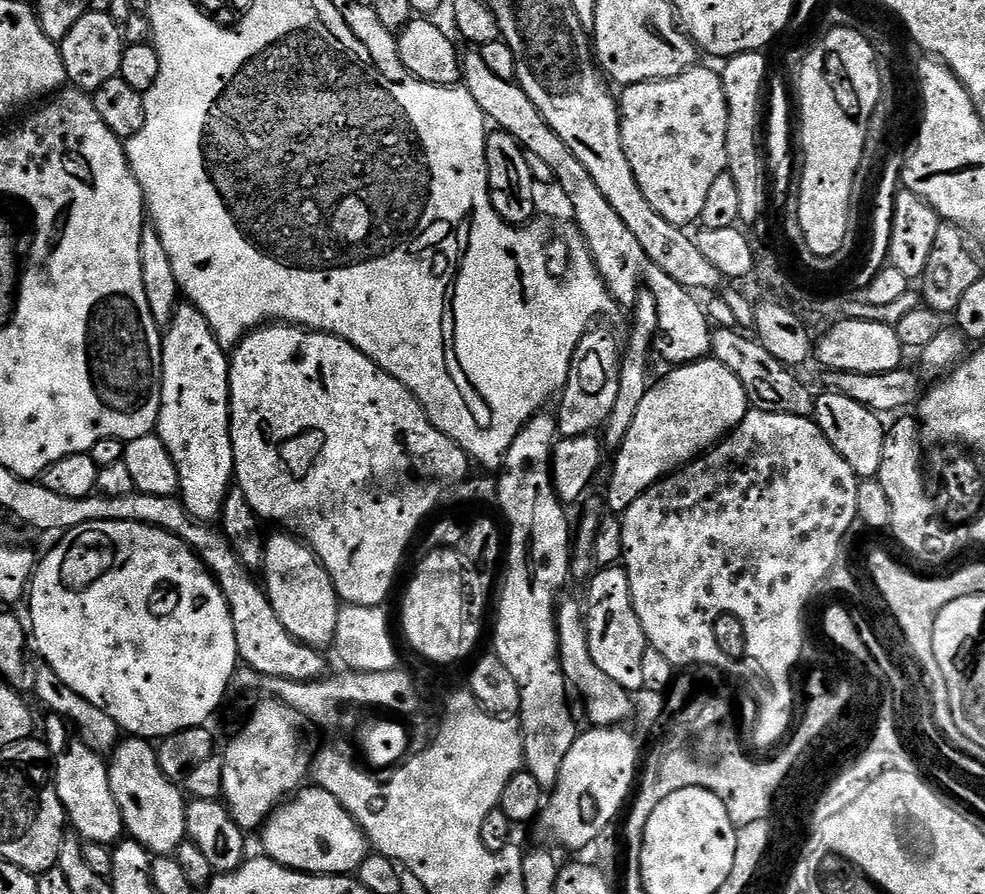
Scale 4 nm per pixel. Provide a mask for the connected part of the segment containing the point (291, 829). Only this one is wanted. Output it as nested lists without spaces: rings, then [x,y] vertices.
[[[304,786],[298,794],[284,801],[262,825],[264,832],[263,855],[283,868],[292,868],[295,872],[311,872],[318,876],[338,876],[355,873],[370,854],[367,836],[356,819],[347,812],[338,798],[319,786]]]

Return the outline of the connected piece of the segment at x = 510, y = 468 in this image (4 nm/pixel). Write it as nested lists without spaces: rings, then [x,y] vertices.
[[[537,414],[524,425],[524,429],[510,442],[510,450],[506,450],[504,459],[498,469],[498,498],[496,504],[504,515],[506,525],[506,556],[508,552],[508,569],[504,572],[504,585],[500,588],[500,621],[496,624],[496,633],[492,636],[494,654],[510,670],[514,682],[518,682],[520,695],[520,733],[524,739],[524,768],[538,778],[538,782],[546,790],[556,787],[556,779],[562,770],[562,762],[566,762],[566,754],[570,754],[570,746],[574,746],[578,735],[576,716],[572,713],[572,700],[568,697],[570,681],[568,673],[560,661],[560,643],[556,629],[556,610],[558,597],[564,583],[570,577],[574,536],[568,532],[568,516],[565,505],[556,496],[556,488],[552,484],[552,449],[558,439],[555,415]]]

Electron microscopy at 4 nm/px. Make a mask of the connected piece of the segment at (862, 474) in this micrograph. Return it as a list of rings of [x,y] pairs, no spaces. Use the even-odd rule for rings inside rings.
[[[831,390],[824,392],[822,395],[819,393],[814,402],[816,423],[826,434],[830,444],[838,450],[838,454],[850,463],[859,479],[875,479],[880,472],[882,449],[885,445],[886,426],[880,422],[881,417],[846,395]]]

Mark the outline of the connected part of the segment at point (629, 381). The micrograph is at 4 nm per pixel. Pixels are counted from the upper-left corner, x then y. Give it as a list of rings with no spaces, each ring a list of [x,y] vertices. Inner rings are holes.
[[[647,290],[641,291],[640,295],[635,297],[630,309],[630,315],[632,315],[632,329],[628,332],[628,348],[626,344],[620,358],[618,398],[614,401],[614,410],[610,414],[608,423],[602,429],[603,443],[612,450],[619,449],[620,444],[630,430],[630,422],[634,422],[634,414],[638,414],[638,406],[642,406],[642,398],[646,398],[650,387],[650,379],[648,380],[648,352],[650,356],[656,343],[656,333],[660,331],[658,326],[658,306]]]

